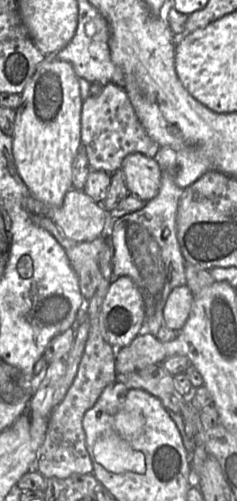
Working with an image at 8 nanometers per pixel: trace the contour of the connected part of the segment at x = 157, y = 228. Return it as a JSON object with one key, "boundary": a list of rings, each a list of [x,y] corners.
{"boundary":[[[162,171],[158,194],[145,206],[110,222],[105,237],[113,249],[112,280],[130,277],[138,287],[144,302],[144,320],[139,334],[156,336],[165,325],[163,309],[171,291],[186,285],[185,260],[177,238],[176,215],[184,189]]]}

